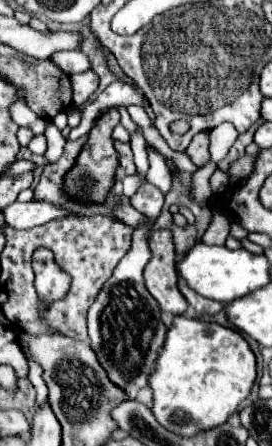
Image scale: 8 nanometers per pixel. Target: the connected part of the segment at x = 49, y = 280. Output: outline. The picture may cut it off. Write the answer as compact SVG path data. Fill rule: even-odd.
M37 249L33 253L33 271L35 271L35 287L37 293L45 299L45 303L61 299L69 291L69 275L63 273L49 249Z

